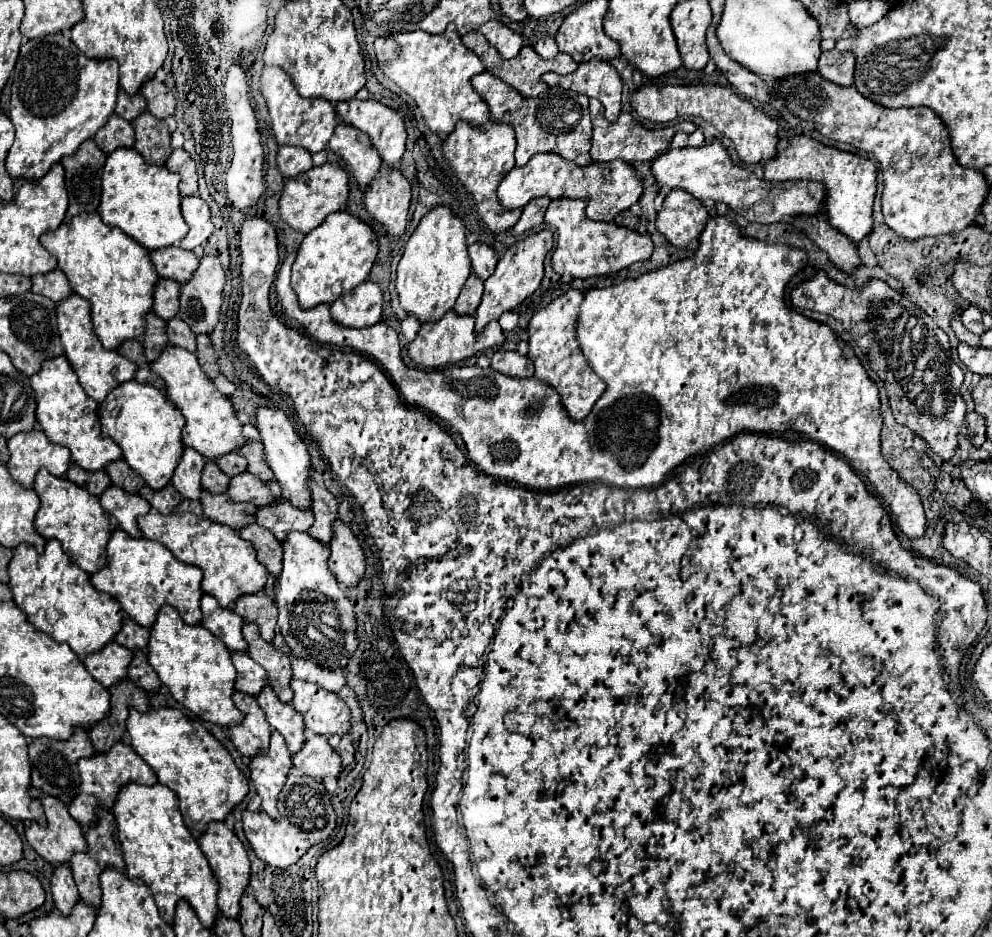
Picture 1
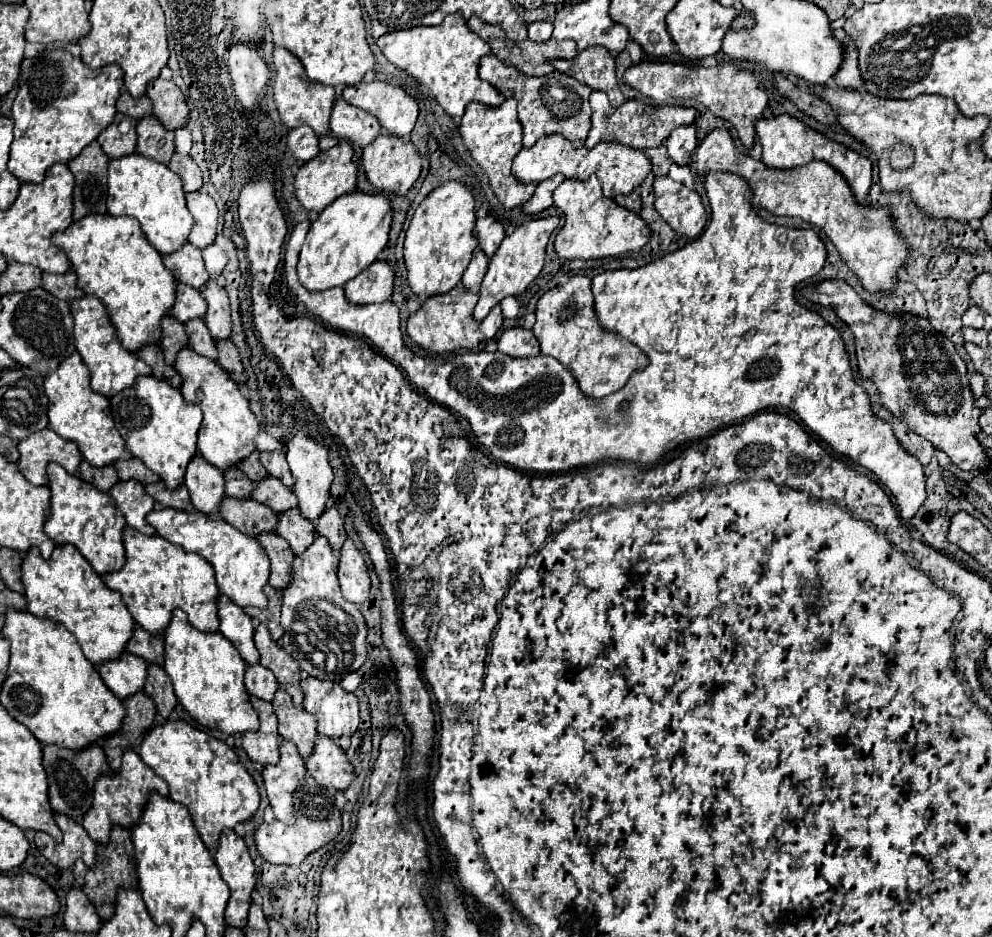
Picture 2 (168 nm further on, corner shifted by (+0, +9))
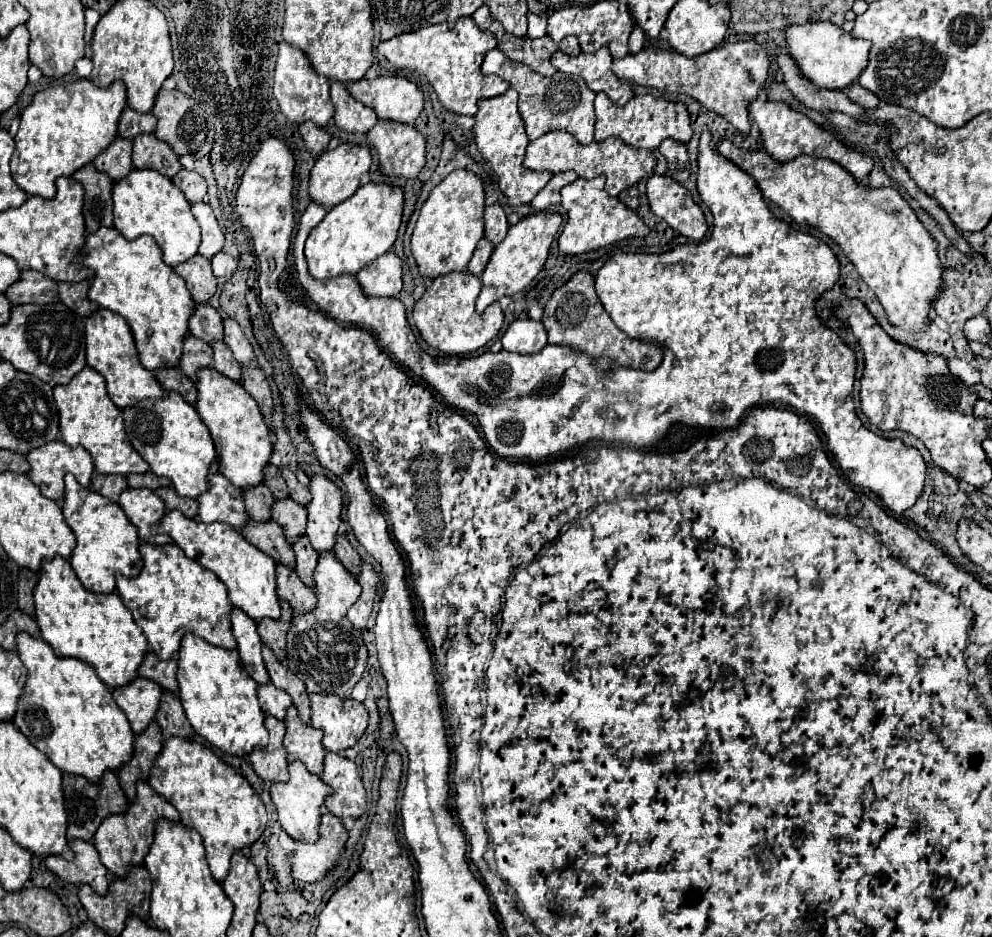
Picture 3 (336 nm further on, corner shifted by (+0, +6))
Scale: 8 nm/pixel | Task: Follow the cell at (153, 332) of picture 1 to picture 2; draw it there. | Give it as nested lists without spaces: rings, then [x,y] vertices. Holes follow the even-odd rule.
[[[166,315],[162,321],[162,333],[164,333],[164,337],[162,337],[160,347],[164,351],[164,359],[168,365],[174,365],[178,351],[190,347],[184,325],[178,319],[174,319],[172,315]]]

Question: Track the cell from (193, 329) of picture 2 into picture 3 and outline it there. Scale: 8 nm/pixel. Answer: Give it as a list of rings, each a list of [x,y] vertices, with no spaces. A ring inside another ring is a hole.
[[[212,340],[210,346],[214,350],[214,366],[216,366],[216,370],[222,372],[224,376],[232,378],[232,380],[238,380],[240,378],[240,366],[238,366],[238,362],[234,366],[234,356],[230,354],[228,346],[224,342],[220,342],[220,340]]]

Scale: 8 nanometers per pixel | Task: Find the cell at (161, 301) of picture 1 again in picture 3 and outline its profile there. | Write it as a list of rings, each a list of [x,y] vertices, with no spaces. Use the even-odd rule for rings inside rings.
[[[196,304],[188,322],[190,334],[202,338],[204,342],[222,340],[222,318],[210,304]]]

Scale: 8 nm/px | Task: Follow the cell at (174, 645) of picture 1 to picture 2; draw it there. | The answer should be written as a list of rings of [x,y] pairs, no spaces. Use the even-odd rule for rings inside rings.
[[[176,609],[164,631],[164,643],[164,671],[172,679],[180,705],[194,721],[226,735],[258,731],[260,721],[250,705],[250,695],[244,685],[246,661],[222,633],[202,633],[196,627],[190,627],[186,613]]]

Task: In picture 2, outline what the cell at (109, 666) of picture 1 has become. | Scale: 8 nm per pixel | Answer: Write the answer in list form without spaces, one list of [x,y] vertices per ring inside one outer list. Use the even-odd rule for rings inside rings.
[[[122,653],[120,659],[102,663],[98,671],[106,687],[118,699],[126,699],[126,695],[132,695],[144,689],[146,675],[148,675],[146,669],[148,669],[148,663],[144,659],[130,653]]]

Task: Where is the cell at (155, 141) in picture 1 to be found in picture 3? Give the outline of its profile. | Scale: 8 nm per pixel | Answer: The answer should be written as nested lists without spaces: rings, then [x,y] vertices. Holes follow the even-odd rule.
[[[152,132],[138,134],[138,138],[134,138],[132,162],[134,168],[152,168],[166,178],[172,178],[182,168],[170,144],[158,140]]]

